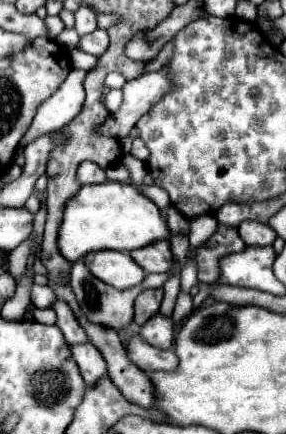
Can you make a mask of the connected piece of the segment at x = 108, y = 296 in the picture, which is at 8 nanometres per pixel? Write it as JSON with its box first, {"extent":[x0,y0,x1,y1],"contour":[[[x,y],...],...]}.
{"extent":[71,261,169,331],"contour":[[[75,261],[73,267],[71,267],[71,287],[73,287],[73,293],[77,297],[77,303],[81,307],[81,311],[85,313],[87,321],[91,323],[97,323],[97,325],[103,325],[107,329],[113,329],[113,331],[121,331],[123,327],[127,327],[131,321],[133,321],[133,301],[135,297],[149,288],[159,288],[169,278],[169,273],[150,274],[146,276],[139,285],[131,287],[131,289],[125,289],[125,291],[119,291],[103,281],[99,281],[97,277],[93,277],[87,267],[81,263],[81,261]]]}

